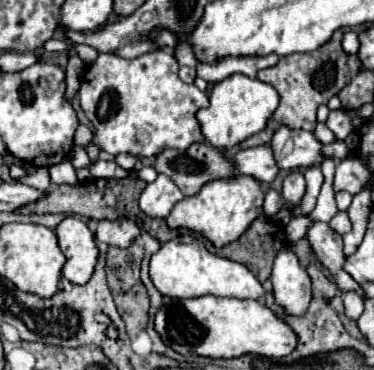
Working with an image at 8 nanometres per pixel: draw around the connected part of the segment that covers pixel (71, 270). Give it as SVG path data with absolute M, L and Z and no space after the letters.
M67 217L57 225L57 239L63 255L67 257L63 277L75 285L85 285L95 273L99 259L95 235L79 217Z

